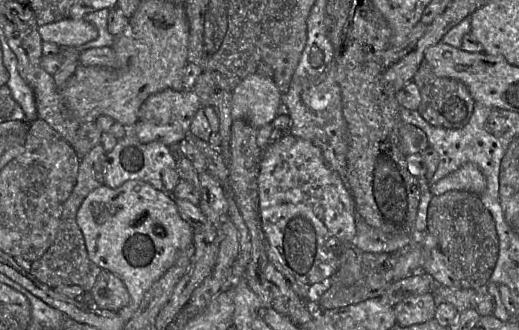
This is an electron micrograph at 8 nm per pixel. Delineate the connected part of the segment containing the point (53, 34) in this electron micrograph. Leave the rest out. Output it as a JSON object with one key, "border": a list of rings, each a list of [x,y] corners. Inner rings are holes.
{"border":[[[70,17],[39,26],[38,30],[43,41],[55,43],[59,47],[80,47],[98,36],[96,27],[91,23]]]}

